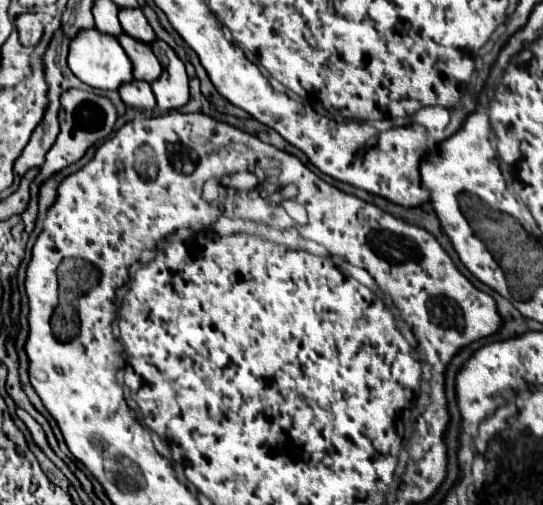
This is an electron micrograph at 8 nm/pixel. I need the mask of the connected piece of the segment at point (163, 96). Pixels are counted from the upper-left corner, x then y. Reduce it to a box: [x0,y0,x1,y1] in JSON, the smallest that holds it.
[151,39,189,111]

